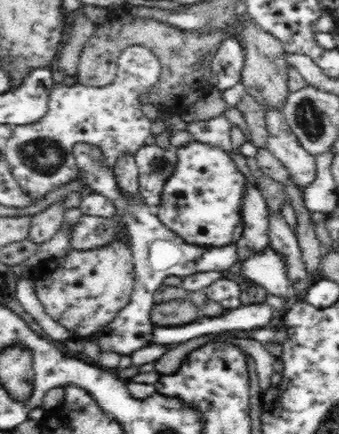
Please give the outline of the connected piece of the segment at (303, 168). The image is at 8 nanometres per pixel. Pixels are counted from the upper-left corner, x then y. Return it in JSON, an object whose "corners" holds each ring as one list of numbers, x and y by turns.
{"corners":[[268,111,265,115,268,130,266,149,270,150,288,170,289,179,303,190,316,179,316,156,308,153,291,130,291,126,280,111]]}

